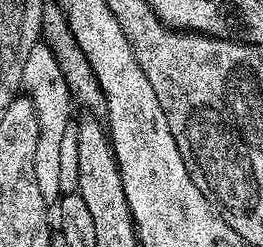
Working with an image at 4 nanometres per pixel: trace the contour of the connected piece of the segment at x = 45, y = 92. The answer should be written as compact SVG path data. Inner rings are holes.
M43 41L35 43L25 59L25 68L22 71L22 90L26 93L37 111L38 143L36 146L36 161L33 167L36 170L37 187L40 188L41 199L48 207L54 206L62 192L60 182L60 144L65 130L72 122L71 103L73 96L62 75L58 61L50 46Z

